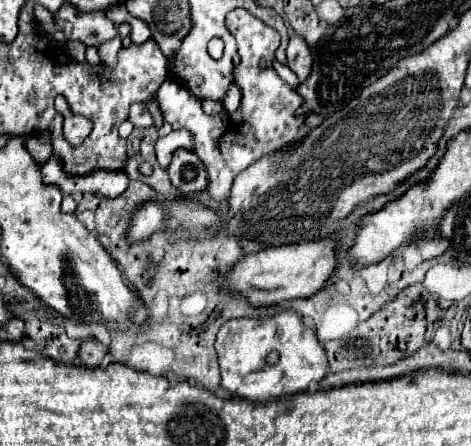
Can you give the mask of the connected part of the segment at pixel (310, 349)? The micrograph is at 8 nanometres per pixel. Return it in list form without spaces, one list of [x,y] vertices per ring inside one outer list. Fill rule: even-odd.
[[[293,309],[281,311],[275,317],[223,323],[215,339],[215,349],[221,365],[221,387],[249,401],[269,401],[303,393],[327,373],[325,349],[319,345],[315,331],[305,327]],[[271,351],[279,353],[279,363],[275,365],[267,363]]]

